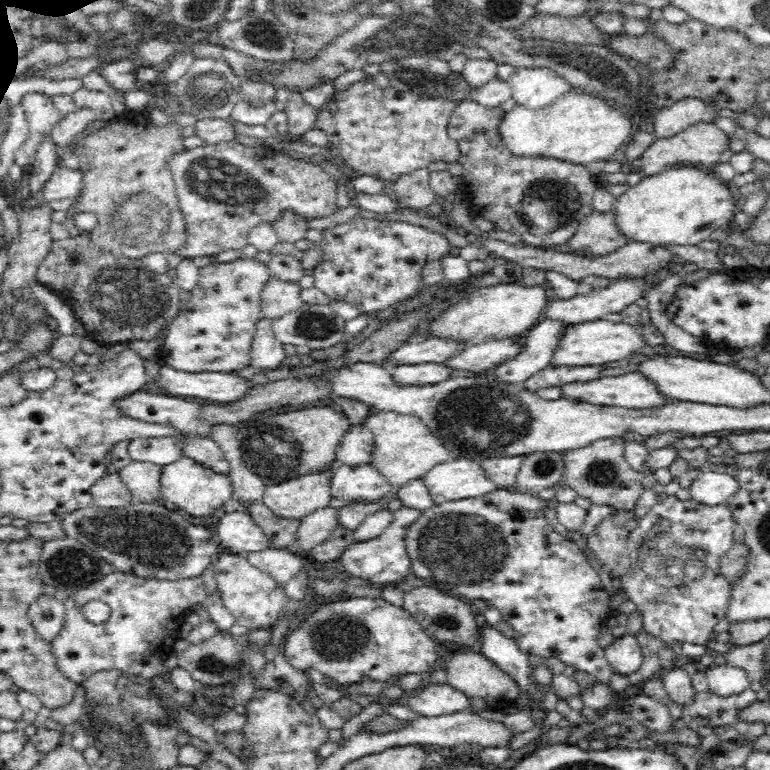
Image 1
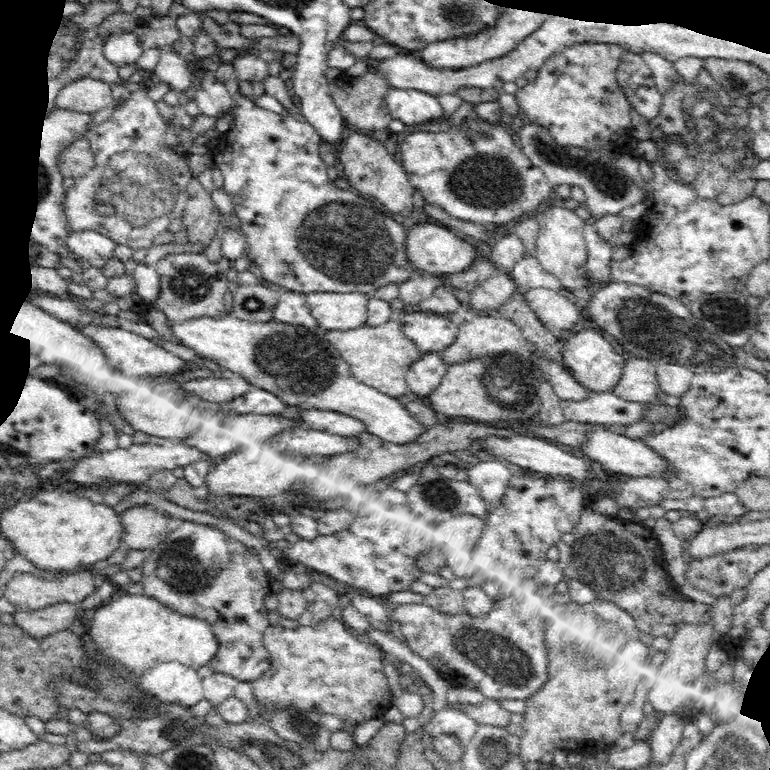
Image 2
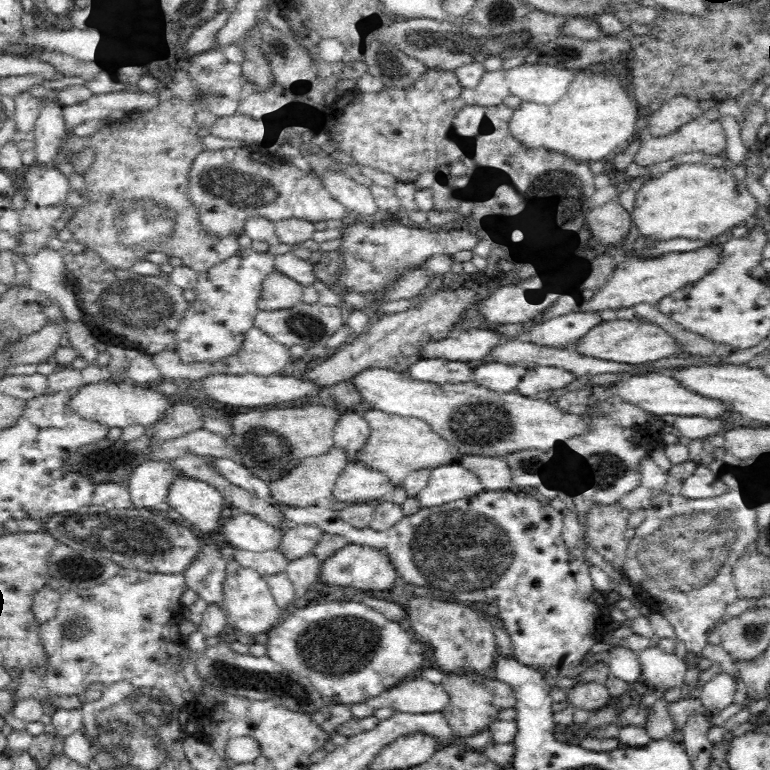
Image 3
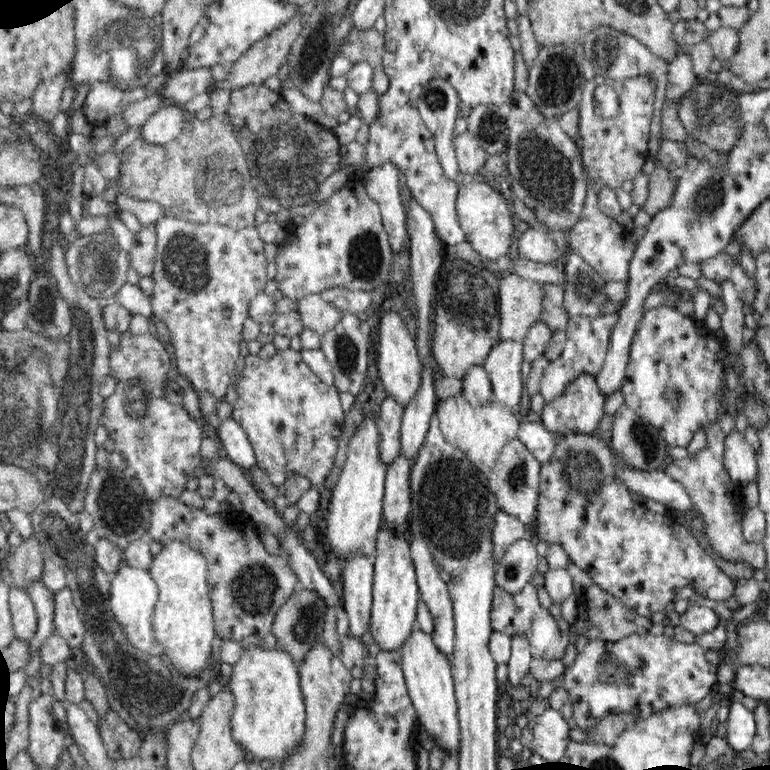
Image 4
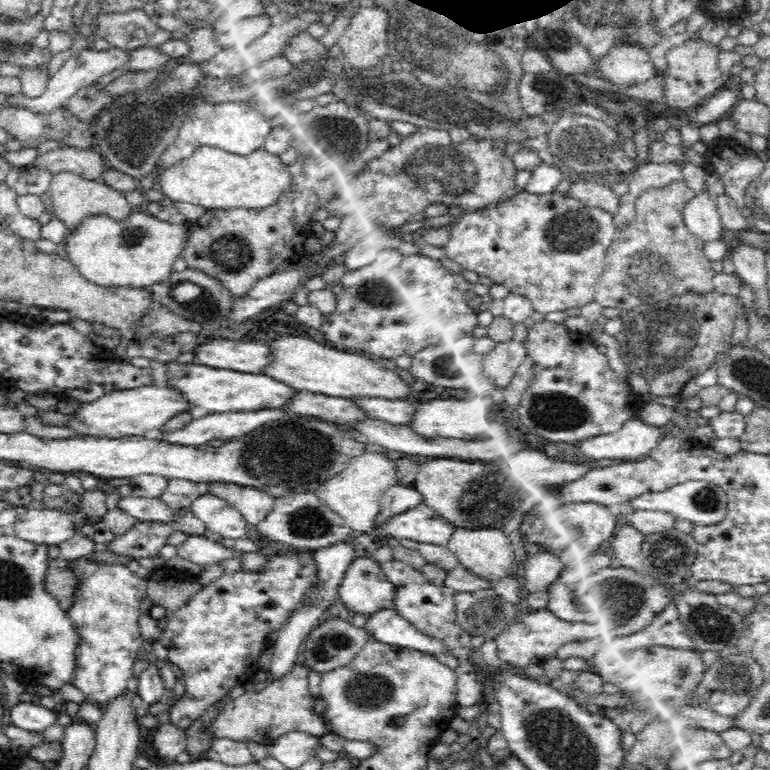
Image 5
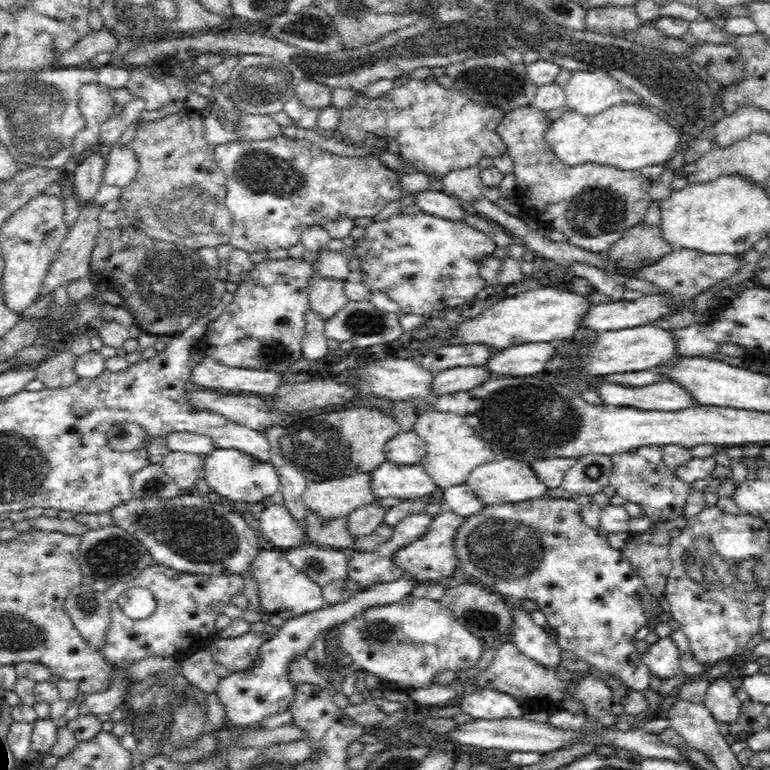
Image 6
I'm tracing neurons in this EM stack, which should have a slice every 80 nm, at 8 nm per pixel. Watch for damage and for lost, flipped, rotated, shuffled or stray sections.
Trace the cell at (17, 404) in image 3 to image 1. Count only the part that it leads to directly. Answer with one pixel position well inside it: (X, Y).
(4, 391)

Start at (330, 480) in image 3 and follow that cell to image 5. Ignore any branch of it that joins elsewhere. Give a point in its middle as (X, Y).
(487, 553)

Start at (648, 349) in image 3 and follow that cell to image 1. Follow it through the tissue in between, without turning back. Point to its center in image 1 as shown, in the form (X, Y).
(593, 344)

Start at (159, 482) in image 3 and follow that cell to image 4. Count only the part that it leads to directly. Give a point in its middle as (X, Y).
(471, 156)

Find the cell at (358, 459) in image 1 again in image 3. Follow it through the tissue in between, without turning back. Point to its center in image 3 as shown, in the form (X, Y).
(352, 431)

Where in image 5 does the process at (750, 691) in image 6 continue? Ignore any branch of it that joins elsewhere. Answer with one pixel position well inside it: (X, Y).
(32, 718)

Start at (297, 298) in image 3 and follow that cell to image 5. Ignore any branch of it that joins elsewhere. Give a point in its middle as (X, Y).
(500, 364)

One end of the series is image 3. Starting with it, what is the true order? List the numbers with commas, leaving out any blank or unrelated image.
3, 2, 1, 6, 4, 5

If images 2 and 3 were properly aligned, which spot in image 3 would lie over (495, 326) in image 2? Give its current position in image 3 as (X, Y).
(296, 503)

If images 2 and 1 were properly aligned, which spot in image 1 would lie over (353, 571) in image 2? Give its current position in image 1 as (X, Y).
(390, 235)

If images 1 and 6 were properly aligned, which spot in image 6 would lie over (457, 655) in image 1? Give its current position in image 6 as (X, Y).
(496, 657)

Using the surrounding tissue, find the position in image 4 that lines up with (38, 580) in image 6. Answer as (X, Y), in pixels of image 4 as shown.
(576, 4)

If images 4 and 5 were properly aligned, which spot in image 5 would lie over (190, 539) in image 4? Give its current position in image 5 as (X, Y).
(287, 193)

